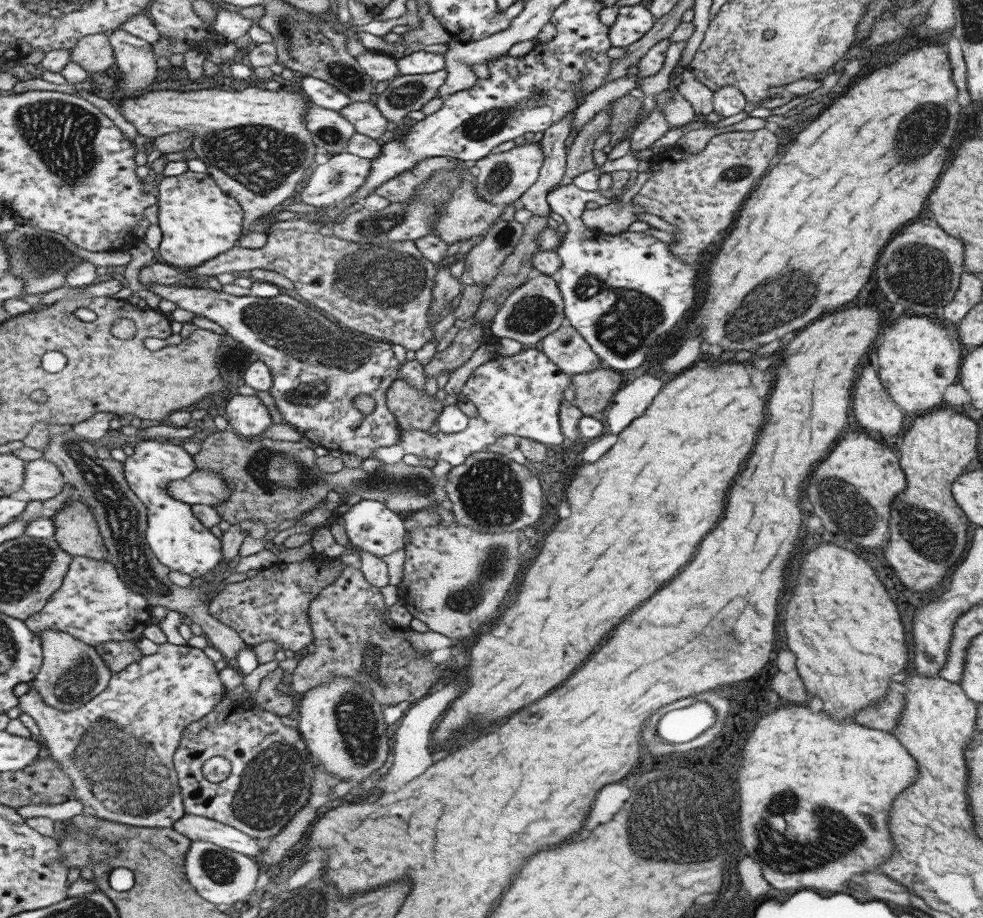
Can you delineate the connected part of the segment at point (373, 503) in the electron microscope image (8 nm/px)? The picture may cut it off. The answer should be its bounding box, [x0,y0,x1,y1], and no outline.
[342,499,407,557]

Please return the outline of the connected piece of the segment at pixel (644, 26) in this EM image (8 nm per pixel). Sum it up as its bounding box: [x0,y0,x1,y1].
[608,5,654,48]

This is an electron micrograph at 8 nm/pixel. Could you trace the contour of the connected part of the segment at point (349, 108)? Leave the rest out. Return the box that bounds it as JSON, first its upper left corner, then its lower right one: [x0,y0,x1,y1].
[338,102,385,139]

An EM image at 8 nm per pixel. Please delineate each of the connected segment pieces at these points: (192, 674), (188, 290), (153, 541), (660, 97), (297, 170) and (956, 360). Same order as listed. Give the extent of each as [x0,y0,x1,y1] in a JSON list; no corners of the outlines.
[[18,642,229,829],[143,283,401,461],[124,439,226,578],[653,87,696,128],[117,86,319,235],[873,314,961,414]]

